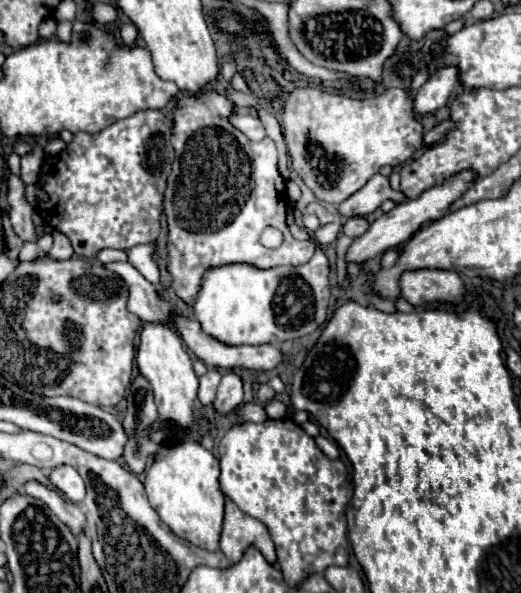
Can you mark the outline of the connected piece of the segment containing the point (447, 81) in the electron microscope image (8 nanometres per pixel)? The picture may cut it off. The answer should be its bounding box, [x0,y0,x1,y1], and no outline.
[414,65,460,115]

